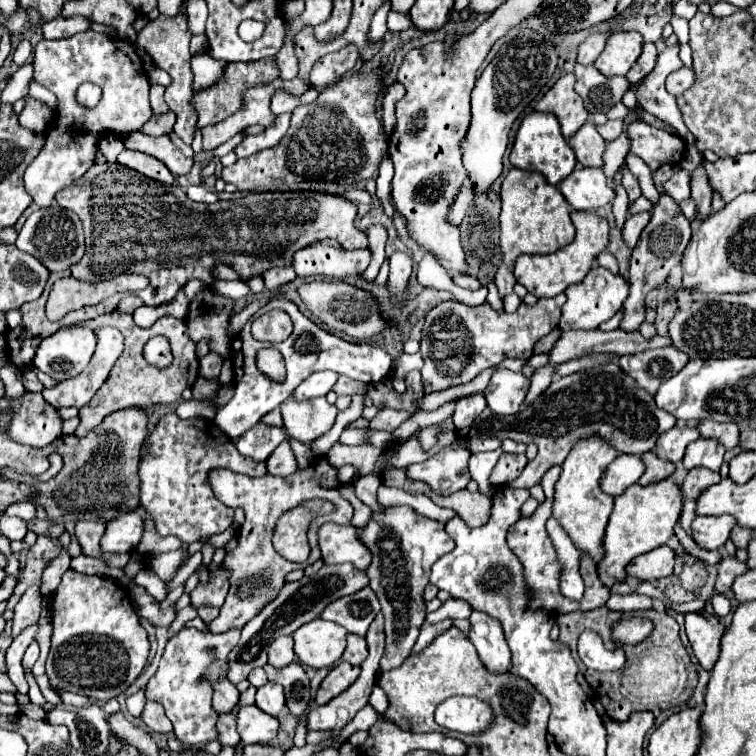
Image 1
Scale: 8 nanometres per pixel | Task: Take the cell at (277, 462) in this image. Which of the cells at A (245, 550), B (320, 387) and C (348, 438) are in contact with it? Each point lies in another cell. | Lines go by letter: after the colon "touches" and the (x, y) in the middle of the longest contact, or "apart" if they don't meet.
A: touches (283, 476)
B: apart
C: apart

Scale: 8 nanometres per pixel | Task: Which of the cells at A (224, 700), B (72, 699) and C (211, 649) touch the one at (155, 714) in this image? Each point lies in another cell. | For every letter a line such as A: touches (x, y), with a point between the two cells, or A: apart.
A: apart
B: apart
C: touches (164, 712)

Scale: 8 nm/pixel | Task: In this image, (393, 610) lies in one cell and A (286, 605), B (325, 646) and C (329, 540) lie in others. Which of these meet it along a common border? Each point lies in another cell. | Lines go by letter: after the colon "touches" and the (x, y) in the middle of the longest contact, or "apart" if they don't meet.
A: touches (368, 577)
B: apart
C: touches (364, 547)

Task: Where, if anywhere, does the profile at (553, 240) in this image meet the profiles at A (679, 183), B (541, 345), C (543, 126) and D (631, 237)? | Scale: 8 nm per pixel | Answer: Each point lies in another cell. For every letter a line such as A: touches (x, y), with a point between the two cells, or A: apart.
A: apart
B: apart
C: touches (537, 172)
D: apart

